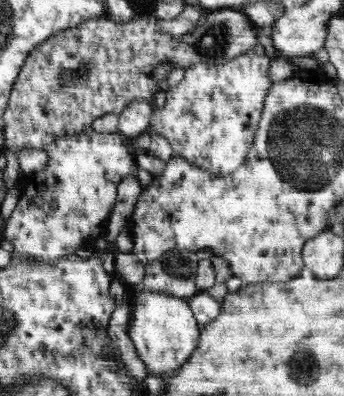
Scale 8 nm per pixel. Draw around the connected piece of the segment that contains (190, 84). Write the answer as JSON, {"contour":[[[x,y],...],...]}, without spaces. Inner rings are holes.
{"contour":[[[254,51],[221,64],[196,63],[188,66],[184,78],[165,92],[166,105],[155,110],[149,128],[170,142],[175,156],[184,158],[214,176],[227,177],[243,164],[248,150],[255,142],[256,129],[264,114],[264,98],[272,88],[268,80],[268,66],[270,60],[264,56],[256,56]]]}

